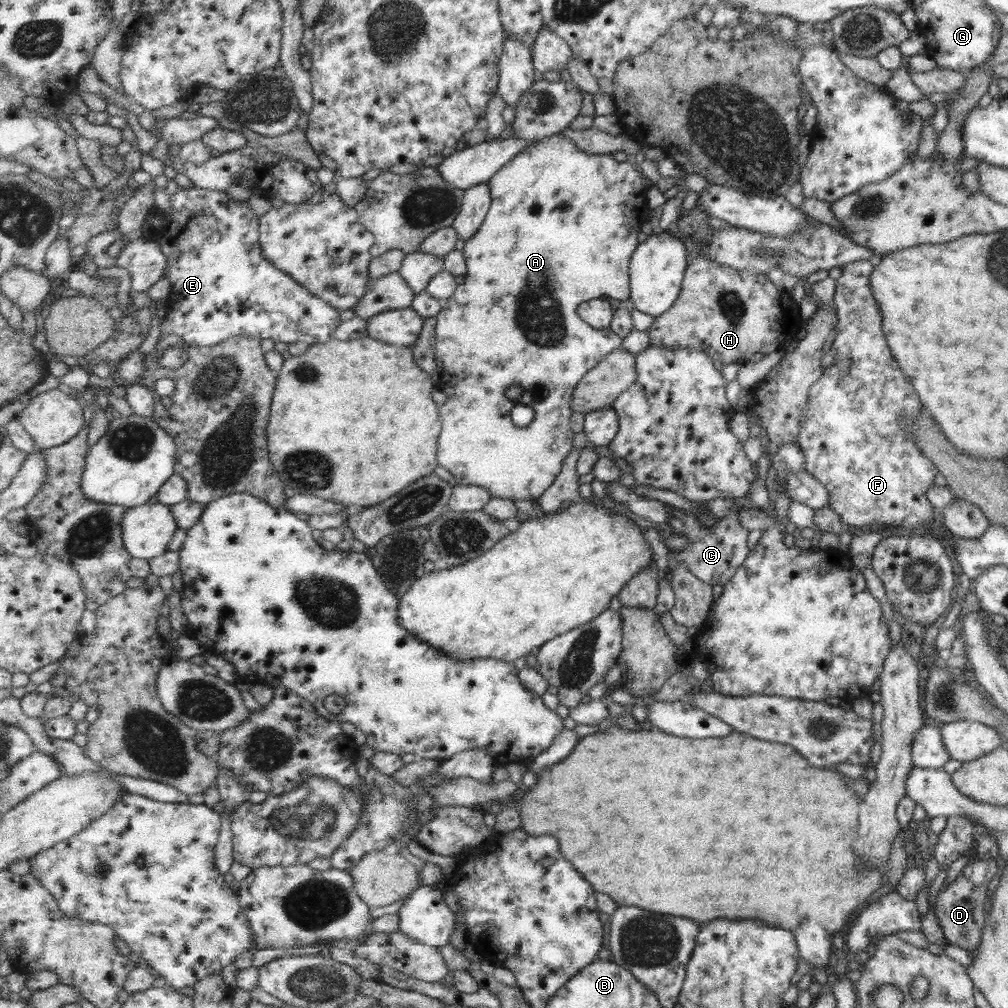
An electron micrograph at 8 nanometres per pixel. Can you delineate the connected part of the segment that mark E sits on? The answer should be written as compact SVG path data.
M194 185L173 193L170 203L172 209L168 213L157 209L148 213L149 219L162 219L162 225L154 232L152 230L150 240L160 244L168 256L164 277L172 286L166 298L167 318L163 318L163 334L181 336L187 348L214 347L232 336L258 336L287 345L294 342L321 344L333 338L333 332L341 324L339 309L303 288L293 276L267 260L260 243L260 217L246 201L233 201L226 191Z

